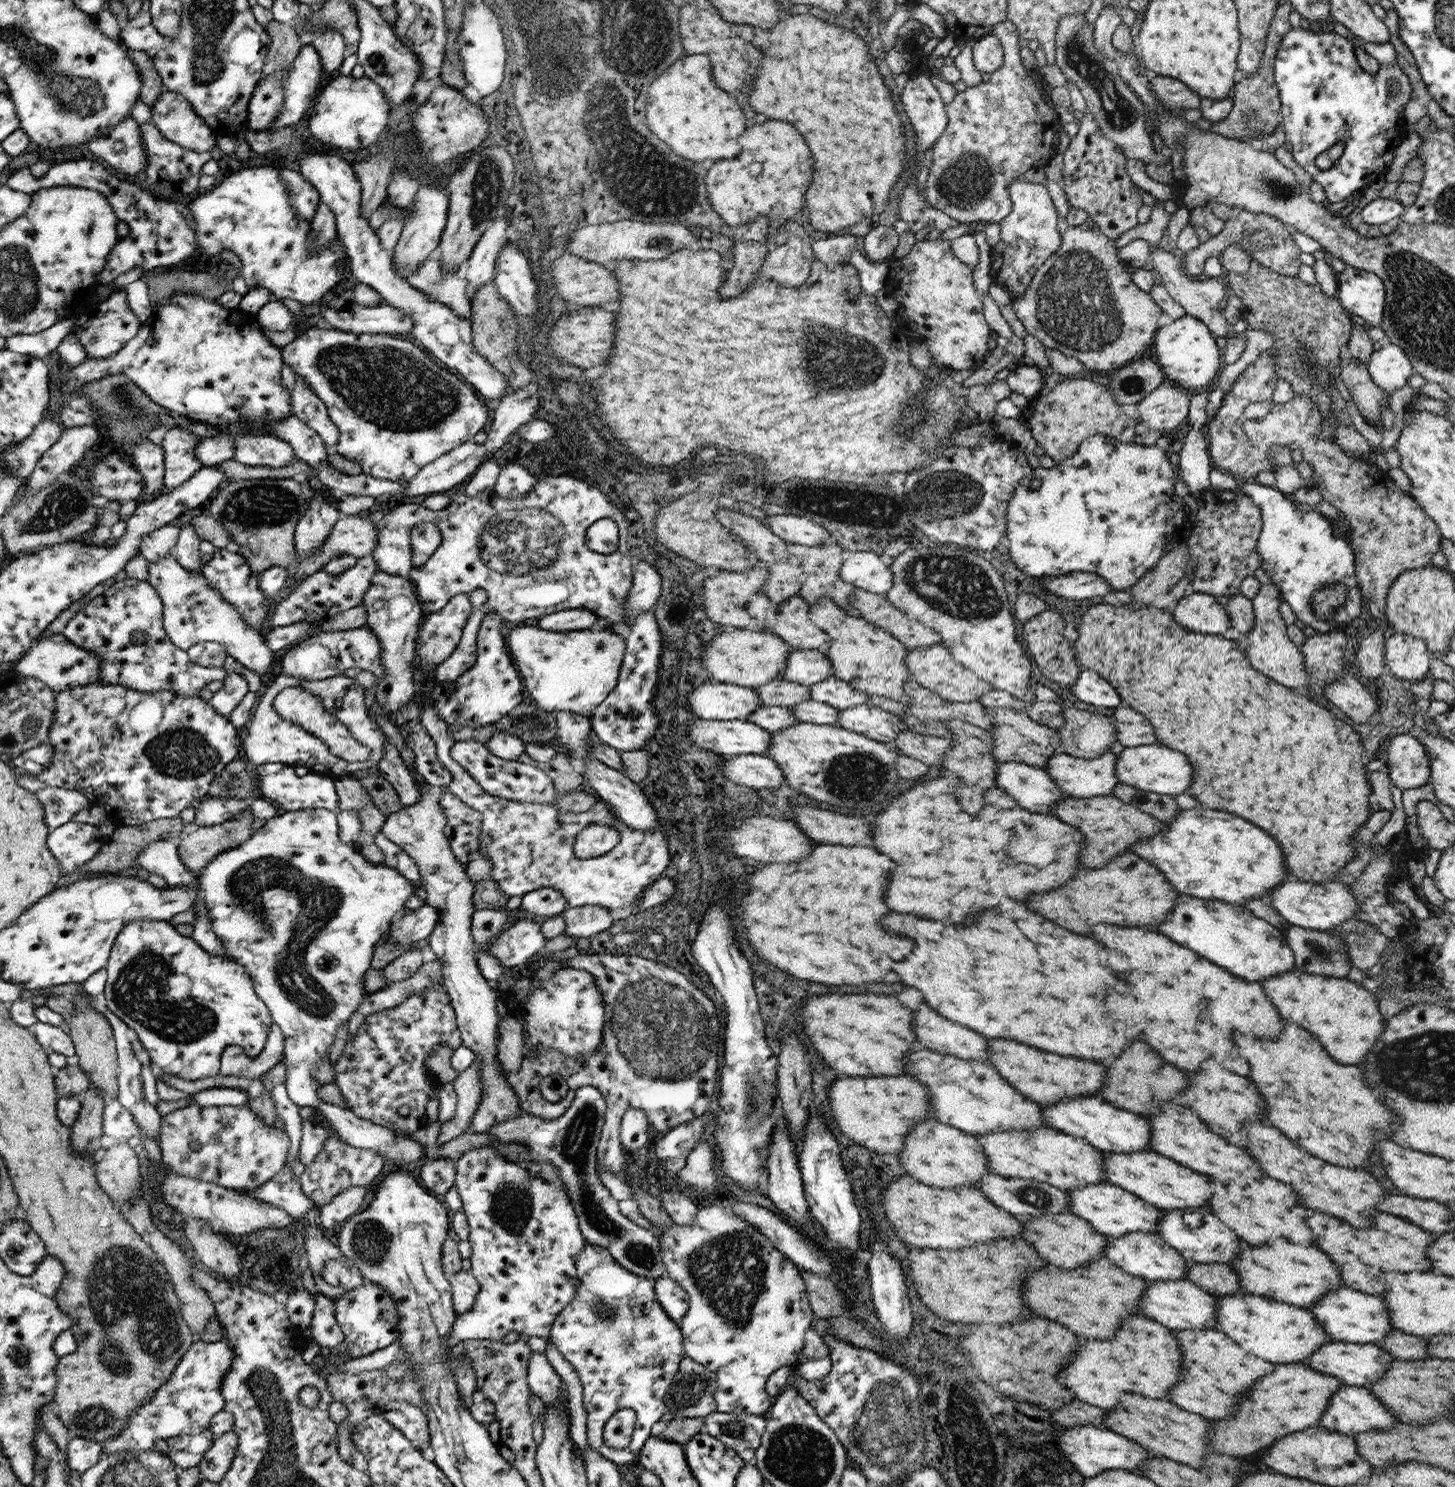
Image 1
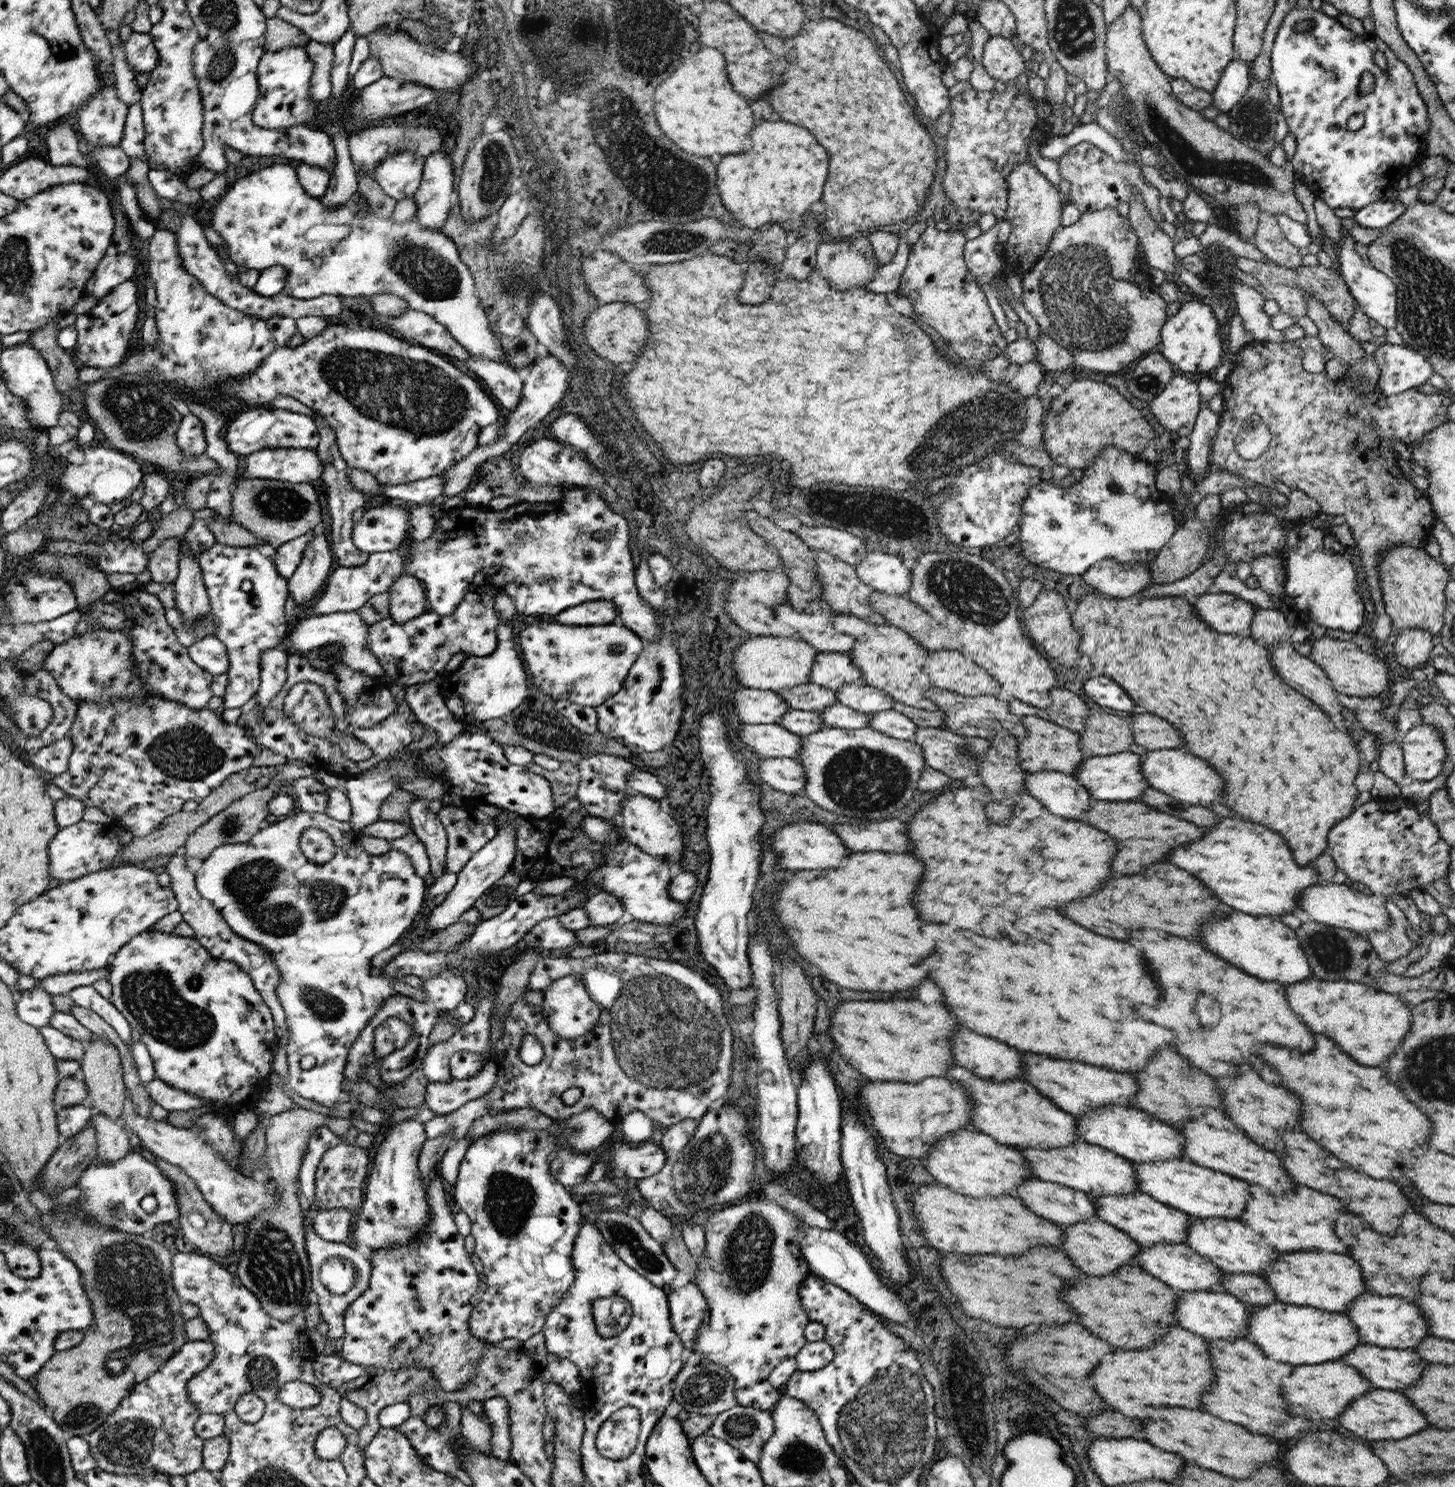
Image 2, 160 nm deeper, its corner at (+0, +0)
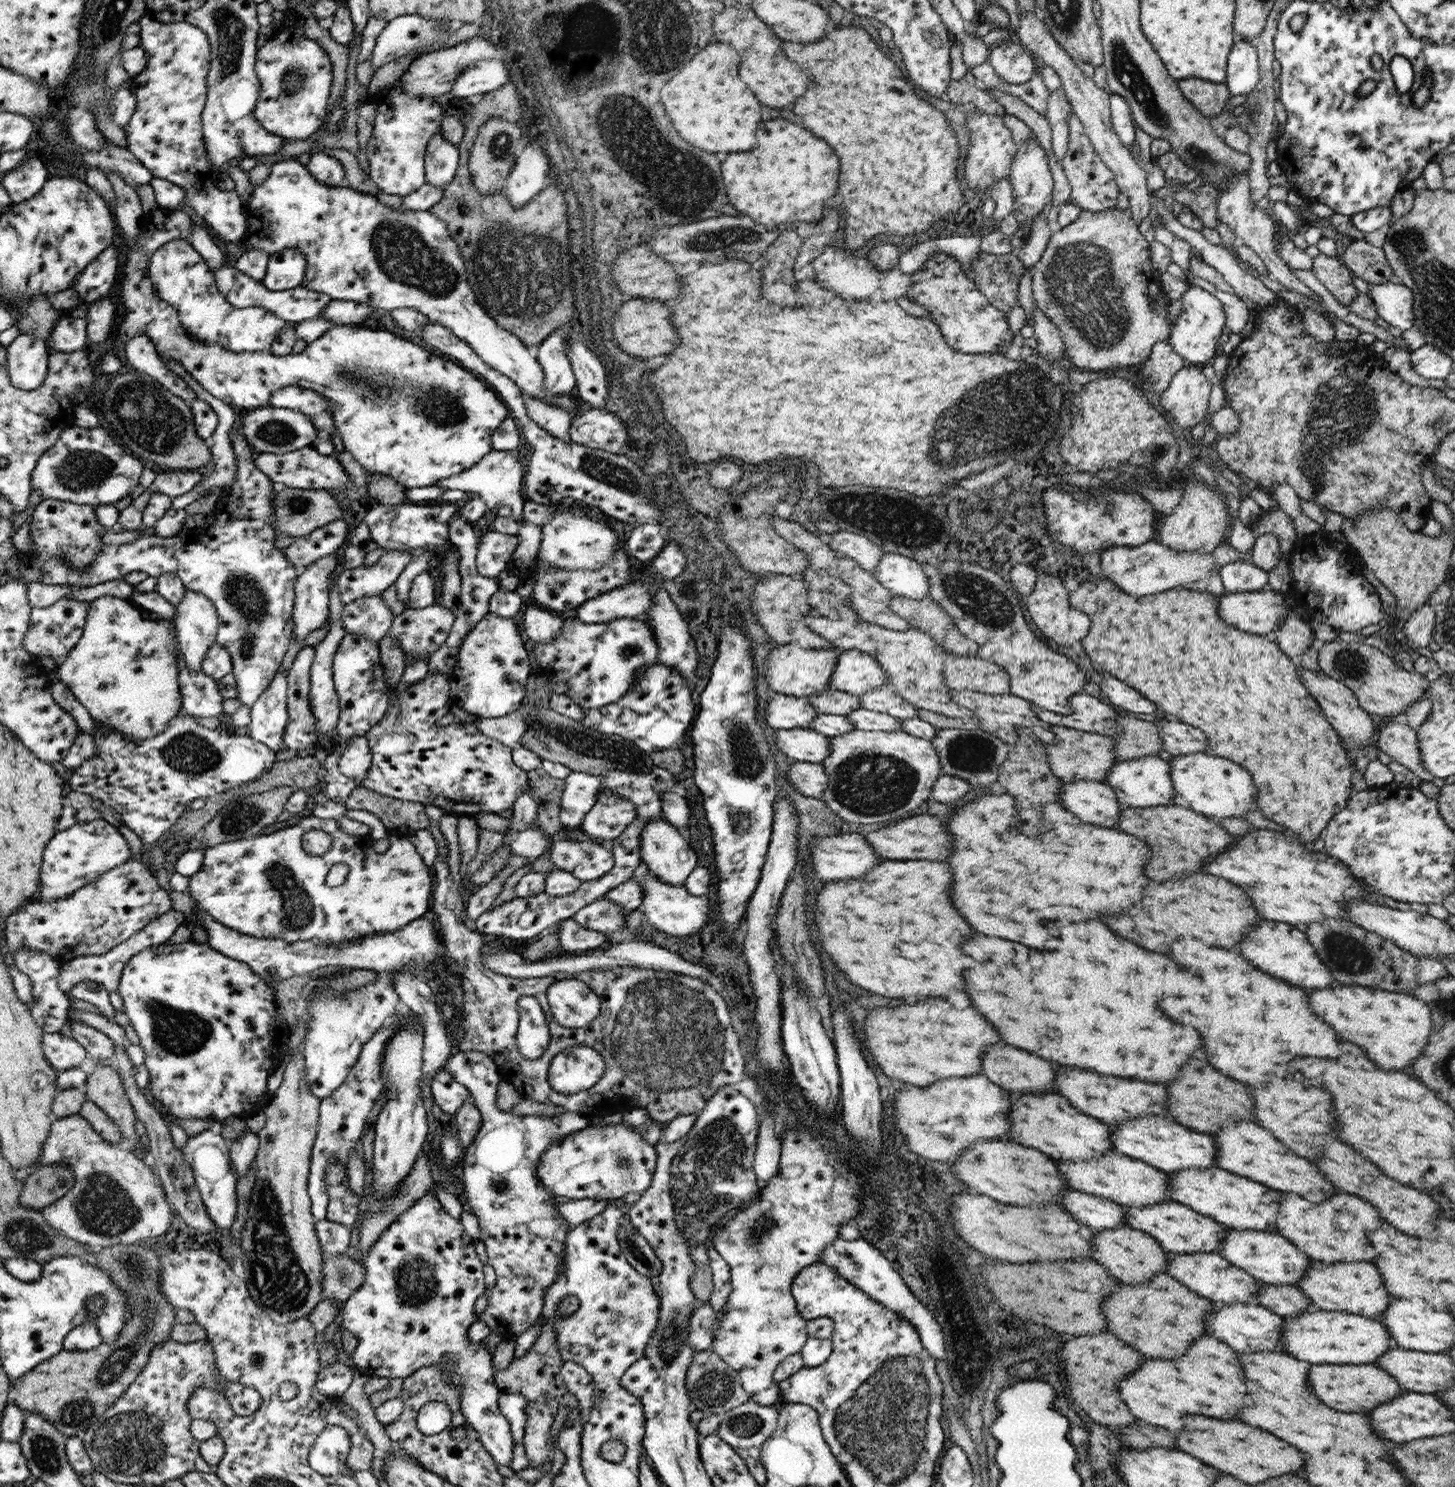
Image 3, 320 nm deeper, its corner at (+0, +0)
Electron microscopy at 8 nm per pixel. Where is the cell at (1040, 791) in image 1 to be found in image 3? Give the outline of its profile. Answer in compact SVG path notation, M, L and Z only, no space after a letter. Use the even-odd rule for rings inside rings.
M1096 781L1064 782L1059 799L1080 820L1108 829L1119 822L1123 808L1116 793L1106 783Z

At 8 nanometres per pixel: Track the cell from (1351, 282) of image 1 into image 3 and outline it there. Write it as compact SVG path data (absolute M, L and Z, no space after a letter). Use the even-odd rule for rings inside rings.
M1391 281L1384 284L1369 283L1369 295L1376 305L1378 316L1390 325L1406 331L1415 326L1415 312L1413 311L1413 290L1403 284Z

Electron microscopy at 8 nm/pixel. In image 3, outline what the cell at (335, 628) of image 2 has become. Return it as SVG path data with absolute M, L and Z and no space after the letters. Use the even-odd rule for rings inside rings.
M378 595L360 598L343 606L340 622L346 633L362 635L379 646L382 637L389 632L394 616Z

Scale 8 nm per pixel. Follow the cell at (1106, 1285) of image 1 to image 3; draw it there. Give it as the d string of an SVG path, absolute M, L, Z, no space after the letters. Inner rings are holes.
M1161 1272L1144 1284L1119 1283L1119 1287L1114 1289L1113 1293L1110 1294L1110 1298L1106 1298L1101 1309L1106 1314L1108 1330L1114 1336L1118 1336L1128 1346L1132 1346L1134 1350L1138 1350L1138 1352L1142 1352L1150 1358L1172 1360L1172 1358L1180 1358L1190 1348L1192 1340L1198 1340L1206 1334L1207 1316L1213 1308L1215 1308L1213 1301L1197 1295L1179 1280L1173 1279L1166 1272Z

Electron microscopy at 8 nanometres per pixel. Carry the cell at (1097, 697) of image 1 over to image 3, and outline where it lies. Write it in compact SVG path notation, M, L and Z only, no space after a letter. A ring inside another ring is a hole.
M1107 676L1101 685L1102 692L1110 698L1111 704L1116 704L1122 712L1129 714L1152 714L1157 713L1158 708L1152 704L1148 697L1138 692L1133 686L1122 682L1112 676Z

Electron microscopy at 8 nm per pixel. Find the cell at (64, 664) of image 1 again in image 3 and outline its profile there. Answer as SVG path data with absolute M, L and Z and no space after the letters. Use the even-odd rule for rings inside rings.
M102 596L90 602L86 625L76 647L68 657L57 662L58 676L85 706L94 721L112 726L128 740L146 740L164 733L170 723L182 714L183 694L179 683L179 664L176 660L177 631L171 620L143 619L139 609L126 600L114 596Z

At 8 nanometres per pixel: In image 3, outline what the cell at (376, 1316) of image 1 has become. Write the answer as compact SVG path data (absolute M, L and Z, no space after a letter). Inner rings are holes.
M428 1192L409 1210L397 1219L377 1238L365 1256L365 1277L352 1296L343 1304L341 1318L343 1326L358 1340L352 1356L352 1366L369 1377L403 1378L414 1374L428 1365L440 1365L449 1370L449 1385L463 1393L460 1399L467 1425L478 1431L497 1464L511 1466L514 1459L514 1437L507 1417L499 1408L502 1394L495 1381L495 1368L492 1365L490 1350L481 1343L469 1340L467 1332L477 1321L474 1314L476 1300L485 1294L484 1264L480 1262L474 1242L464 1234L460 1220L446 1213L436 1193Z

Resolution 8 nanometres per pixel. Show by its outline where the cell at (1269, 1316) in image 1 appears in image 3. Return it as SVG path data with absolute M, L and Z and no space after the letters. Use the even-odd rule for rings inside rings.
M1308 1310L1298 1316L1285 1317L1285 1330L1282 1330L1284 1354L1315 1364L1374 1364L1391 1348L1395 1348L1394 1340L1391 1340L1388 1329L1376 1319L1369 1319L1357 1314L1340 1311Z

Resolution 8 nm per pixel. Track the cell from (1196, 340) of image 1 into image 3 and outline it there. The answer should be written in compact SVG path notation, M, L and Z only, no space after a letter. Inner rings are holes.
M1190 285L1189 289L1181 296L1182 313L1176 323L1172 323L1171 334L1168 341L1172 343L1173 349L1178 355L1182 355L1190 365L1200 367L1207 366L1216 356L1218 339L1222 336L1222 330L1226 326L1222 302L1201 287Z

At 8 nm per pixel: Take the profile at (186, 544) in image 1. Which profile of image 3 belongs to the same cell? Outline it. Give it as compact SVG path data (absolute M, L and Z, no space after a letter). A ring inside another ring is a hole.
M186 589L184 599L178 603L175 611L176 618L172 621L177 631L177 641L181 648L182 657L190 665L190 669L195 669L195 672L201 672L202 661L204 661L204 657L206 657L206 653L208 653L210 647L215 644L217 636L219 621L216 607L214 607L214 603L206 598L205 595Z

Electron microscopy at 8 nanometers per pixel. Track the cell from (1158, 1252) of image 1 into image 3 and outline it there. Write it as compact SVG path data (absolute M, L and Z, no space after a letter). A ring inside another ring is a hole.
M1169 1253L1169 1259L1165 1265L1165 1272L1173 1279L1179 1280L1192 1292L1211 1301L1224 1304L1259 1304L1257 1292L1261 1289L1263 1282L1249 1275L1244 1269L1229 1263L1220 1253Z

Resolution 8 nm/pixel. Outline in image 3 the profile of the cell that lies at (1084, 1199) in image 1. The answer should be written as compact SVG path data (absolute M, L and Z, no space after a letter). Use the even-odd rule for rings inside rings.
M1172 1201L1140 1208L1128 1207L1125 1208L1124 1216L1126 1216L1128 1226L1152 1236L1168 1253L1218 1253L1221 1240L1225 1239L1226 1226L1224 1224L1194 1212L1184 1204Z

